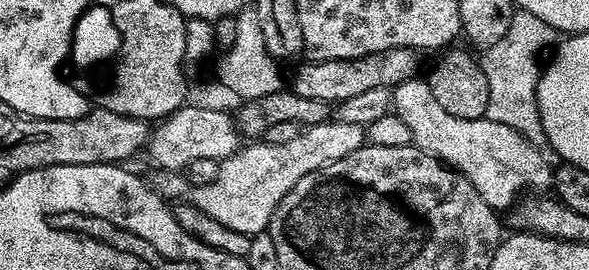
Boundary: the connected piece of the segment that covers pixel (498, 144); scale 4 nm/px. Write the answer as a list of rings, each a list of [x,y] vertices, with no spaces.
[[[424,79],[404,81],[391,90],[391,95],[392,109],[410,131],[412,144],[459,171],[474,187],[474,191],[486,199],[491,209],[511,210],[518,195],[525,192],[524,188],[528,188],[528,191],[544,191],[551,186],[553,166],[548,166],[545,154],[518,135],[514,127],[494,123],[485,116],[458,119],[458,115],[450,115],[450,111],[442,111],[438,99],[434,99],[434,91],[430,91]]]

